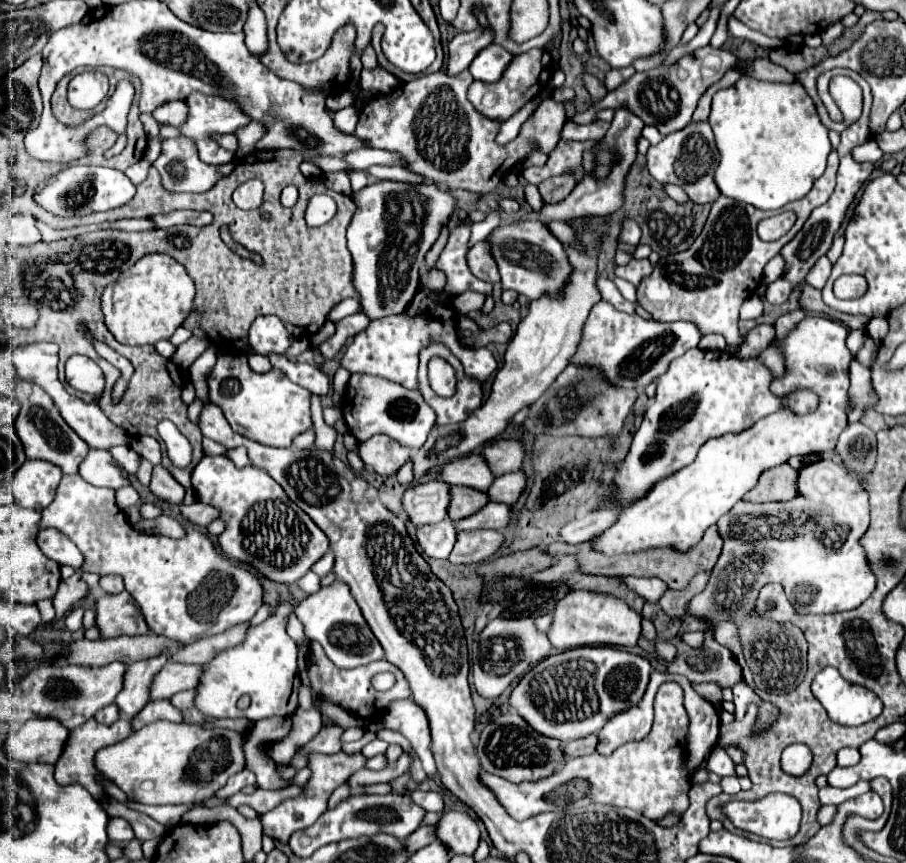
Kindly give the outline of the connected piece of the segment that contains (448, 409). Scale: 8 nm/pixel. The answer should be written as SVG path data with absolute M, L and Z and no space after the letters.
M427 347L421 349L419 361L421 361L419 363L419 389L421 389L425 403L437 413L439 425L461 423L473 409L477 409L481 405L481 385L477 381L471 381L463 373L463 367L455 369L455 375L459 377L455 395L453 397L439 397L429 387L429 379L427 379Z

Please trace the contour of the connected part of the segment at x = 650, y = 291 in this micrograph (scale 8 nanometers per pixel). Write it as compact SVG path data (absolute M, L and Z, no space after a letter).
M833 149L827 159L825 173L815 181L813 189L807 197L785 205L783 211L793 211L797 215L795 225L787 235L777 241L765 243L757 237L759 221L771 217L773 213L753 209L751 205L743 205L739 201L731 201L729 197L719 197L709 213L709 219L695 239L691 249L675 255L665 255L655 265L651 277L645 277L637 287L637 303L653 315L657 321L695 321L703 335L721 333L729 345L741 343L741 333L737 329L739 321L739 305L745 297L753 295L761 283L763 269L771 257L775 257L803 227L811 211L823 205L835 189L835 173L837 173L839 157Z

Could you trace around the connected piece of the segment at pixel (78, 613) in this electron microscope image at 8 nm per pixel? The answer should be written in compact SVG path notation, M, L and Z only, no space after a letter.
M75 605L71 613L67 613L67 617L63 617L63 623L69 631L77 631L81 629L81 617L83 617L83 605Z

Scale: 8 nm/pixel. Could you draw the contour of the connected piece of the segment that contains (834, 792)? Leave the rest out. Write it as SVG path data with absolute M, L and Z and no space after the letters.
M859 781L857 785L853 785L849 789L829 789L829 785L827 785L819 791L819 799L823 805L841 805L843 801L849 801L849 799L855 799L855 797L867 793L869 789L871 789L869 781Z

